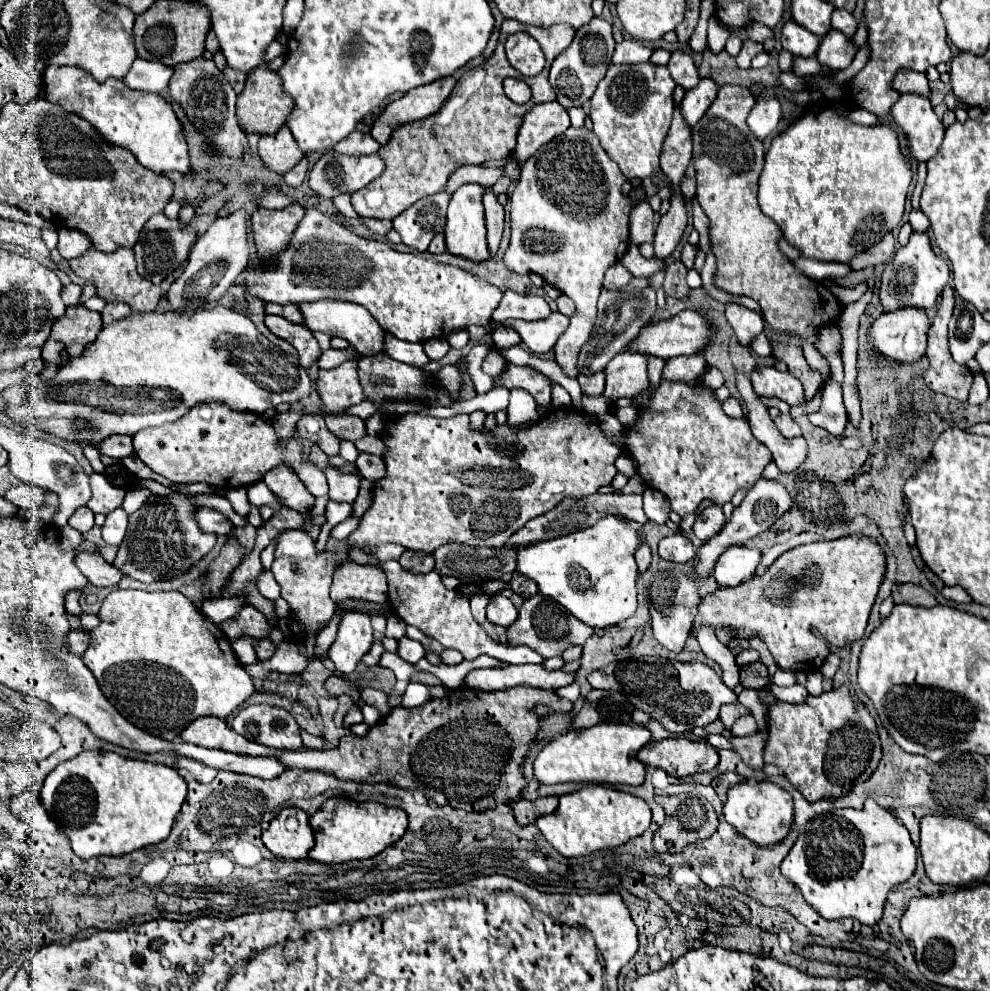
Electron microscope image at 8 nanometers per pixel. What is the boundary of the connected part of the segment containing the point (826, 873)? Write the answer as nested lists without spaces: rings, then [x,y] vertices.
[[[868,798],[860,810],[844,808],[812,818],[780,868],[822,918],[854,918],[874,926],[882,918],[886,894],[892,886],[914,874],[916,846],[906,826]]]

